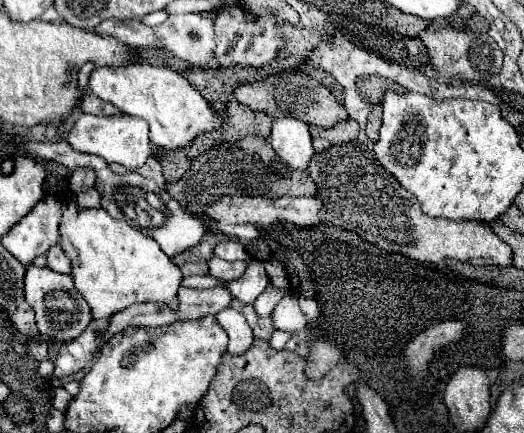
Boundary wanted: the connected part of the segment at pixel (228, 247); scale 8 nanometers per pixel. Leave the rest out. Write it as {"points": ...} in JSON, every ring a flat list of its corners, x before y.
{"points":[[228,240,226,242,220,242,216,246,214,254,218,258,230,260,230,262,234,262,234,260,248,260,248,254,246,254,246,250,244,250,244,246,240,242,228,242]]}

